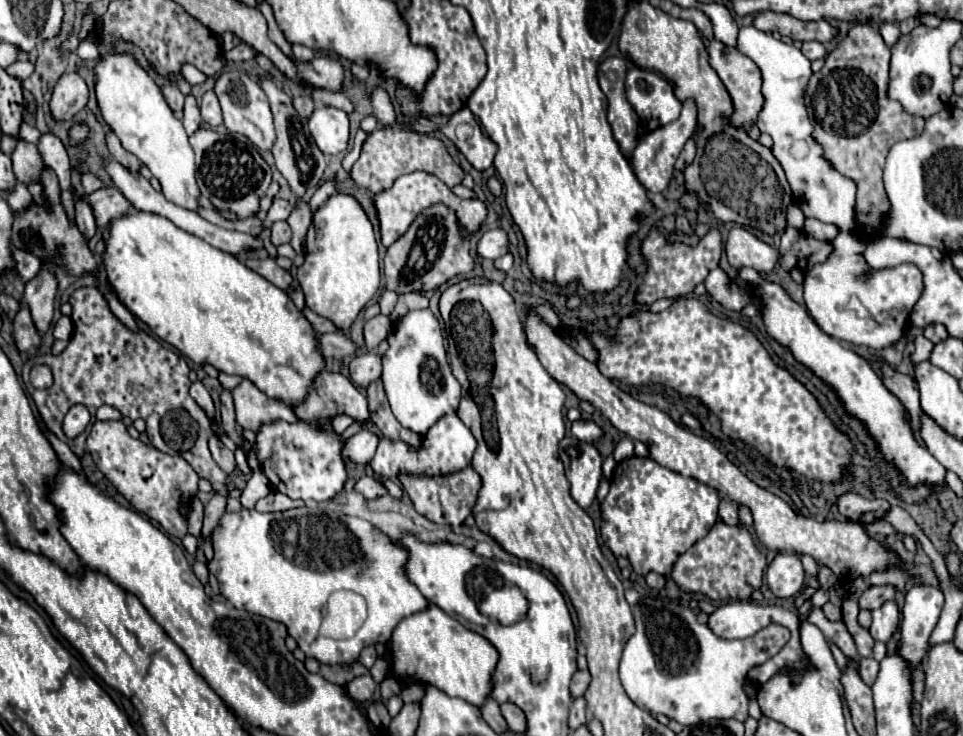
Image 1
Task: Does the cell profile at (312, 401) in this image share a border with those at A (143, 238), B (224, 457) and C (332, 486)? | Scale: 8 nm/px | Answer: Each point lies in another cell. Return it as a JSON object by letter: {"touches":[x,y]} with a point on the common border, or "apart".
{"A":{"touches":[309,387]},"B":"apart","C":{"touches":[314,421]}}

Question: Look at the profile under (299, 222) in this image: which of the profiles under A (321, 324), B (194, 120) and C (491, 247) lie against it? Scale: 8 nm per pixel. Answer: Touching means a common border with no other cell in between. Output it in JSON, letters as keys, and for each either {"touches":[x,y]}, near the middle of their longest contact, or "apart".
{"A":"apart","B":"apart","C":"apart"}

